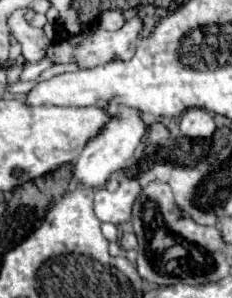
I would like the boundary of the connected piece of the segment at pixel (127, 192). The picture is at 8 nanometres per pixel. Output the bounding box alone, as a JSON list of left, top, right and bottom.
[93,177,139,225]

